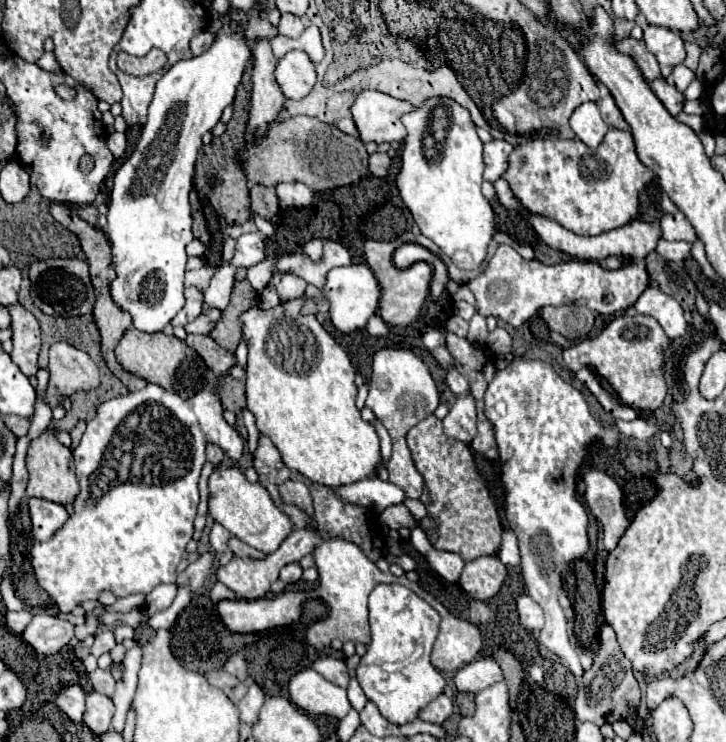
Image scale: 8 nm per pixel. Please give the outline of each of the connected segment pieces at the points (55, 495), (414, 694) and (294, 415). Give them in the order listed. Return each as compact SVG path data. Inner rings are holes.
M44 432L36 440L30 442L26 466L28 466L28 472L30 472L30 480L28 480L28 488L26 488L28 498L36 496L36 498L44 498L44 500L68 506L78 496L80 488L78 488L78 480L74 476L72 452L66 446L62 446L54 434Z
M400 584L376 586L370 594L368 610L372 642L360 660L356 676L364 694L378 706L380 714L390 724L402 726L412 722L422 706L444 692L446 680L440 670L430 664L430 652L438 636L440 618L428 602L422 600L418 604L418 596Z
M290 300L290 308L286 302L280 308L262 310L250 308L242 314L242 332L248 342L248 368L246 368L246 398L248 410L256 416L256 426L262 434L266 434L272 444L282 454L284 464L290 470L296 470L310 478L312 482L338 488L346 484L354 484L364 478L376 476L376 468L382 462L380 456L380 438L374 426L362 420L360 410L356 408L356 384L354 384L354 368L348 354L342 346L322 328L322 324L310 316L310 334L316 338L316 352L312 352L314 338L306 334L306 320L296 320L294 308L298 310L302 300Z

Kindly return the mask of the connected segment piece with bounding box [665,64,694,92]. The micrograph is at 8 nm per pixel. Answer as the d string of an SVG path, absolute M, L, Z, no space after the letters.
M678 64L665 80L668 84L676 86L680 92L684 92L688 88L688 84L694 80L694 72L688 70L684 64Z

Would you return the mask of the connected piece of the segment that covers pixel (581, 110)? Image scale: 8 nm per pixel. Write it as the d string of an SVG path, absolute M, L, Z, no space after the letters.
M584 102L574 110L570 116L570 128L590 148L596 148L608 132L608 126L602 120L596 102Z

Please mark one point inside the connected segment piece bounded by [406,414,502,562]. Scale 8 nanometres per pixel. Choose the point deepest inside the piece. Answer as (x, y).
(456, 497)

